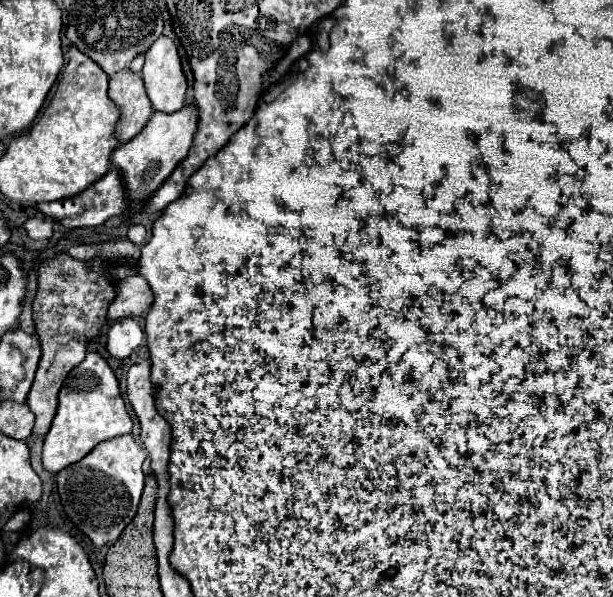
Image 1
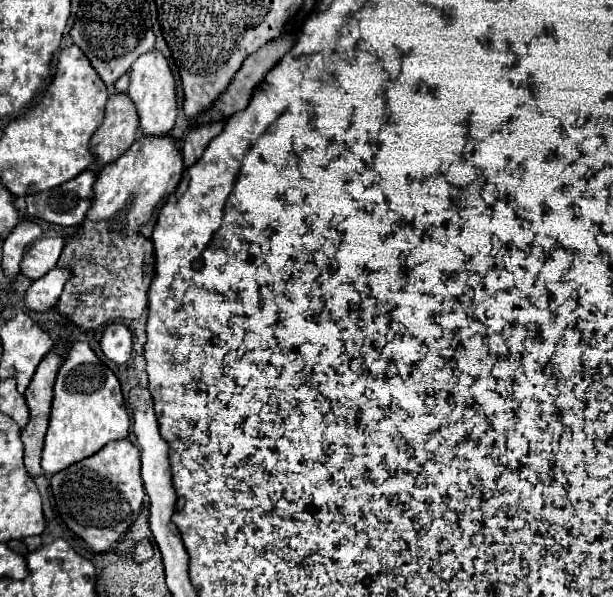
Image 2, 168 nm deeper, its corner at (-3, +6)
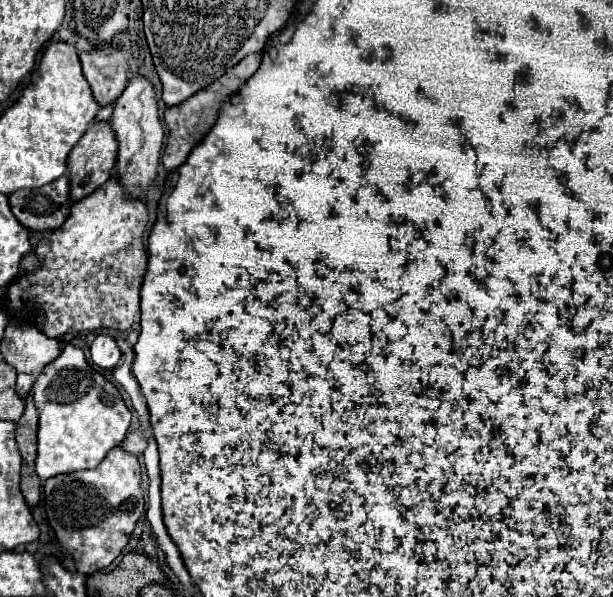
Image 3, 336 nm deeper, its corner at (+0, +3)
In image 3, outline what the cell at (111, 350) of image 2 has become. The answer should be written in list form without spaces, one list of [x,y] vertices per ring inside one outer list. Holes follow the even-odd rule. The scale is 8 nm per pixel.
[[[99,334],[93,344],[91,344],[91,360],[103,368],[103,370],[113,370],[119,364],[121,350],[117,348],[115,340],[109,334]]]

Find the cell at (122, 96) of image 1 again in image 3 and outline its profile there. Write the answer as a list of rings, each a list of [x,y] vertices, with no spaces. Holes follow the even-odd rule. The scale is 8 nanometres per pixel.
[[[93,122],[87,128],[87,132],[83,134],[83,138],[69,152],[69,164],[67,164],[69,186],[71,186],[69,200],[77,202],[77,200],[93,194],[101,184],[105,184],[111,178],[115,160],[117,160],[117,140],[111,130],[111,124],[109,122]]]

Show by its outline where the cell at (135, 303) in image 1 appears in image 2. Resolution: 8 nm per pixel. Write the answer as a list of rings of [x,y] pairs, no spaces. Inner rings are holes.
[[[172,135],[140,137],[132,143],[132,147],[124,155],[104,165],[104,169],[96,179],[94,205],[88,211],[86,221],[82,223],[82,231],[68,245],[64,245],[64,251],[58,259],[58,265],[74,269],[74,275],[70,277],[58,299],[58,311],[66,319],[86,329],[98,329],[100,325],[106,325],[108,321],[114,319],[138,319],[142,315],[142,311],[148,305],[148,289],[154,277],[154,253],[152,253],[152,241],[142,237],[138,229],[142,223],[150,221],[156,205],[176,191],[182,171],[184,165],[180,143]]]

